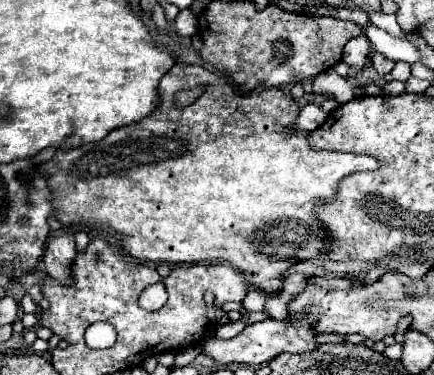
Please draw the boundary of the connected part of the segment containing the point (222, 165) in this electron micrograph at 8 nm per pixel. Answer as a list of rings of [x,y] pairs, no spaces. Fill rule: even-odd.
[[[174,66],[170,68],[158,86],[158,108],[154,108],[152,114],[142,118],[136,124],[122,126],[112,130],[106,138],[90,144],[82,144],[76,148],[58,148],[54,158],[44,164],[44,170],[50,174],[50,188],[52,188],[52,204],[54,204],[54,216],[62,222],[62,226],[90,226],[90,228],[104,228],[104,230],[114,230],[118,232],[116,236],[122,236],[122,250],[134,258],[140,260],[158,260],[158,262],[168,262],[168,264],[178,264],[178,262],[228,262],[242,270],[246,274],[246,280],[260,288],[266,290],[268,294],[280,292],[282,282],[284,282],[284,272],[288,272],[294,264],[304,262],[314,256],[324,256],[326,252],[326,242],[328,242],[328,232],[324,230],[322,222],[318,220],[316,214],[316,202],[322,200],[330,204],[338,192],[338,184],[342,178],[356,174],[356,172],[372,172],[378,170],[382,164],[374,156],[358,156],[358,154],[338,154],[338,152],[326,152],[326,150],[314,150],[310,148],[308,142],[308,132],[294,130],[294,120],[300,114],[298,102],[290,96],[284,94],[278,88],[254,92],[254,94],[240,94],[236,92],[236,86],[230,86],[230,82],[224,76],[218,76],[202,66],[194,66],[194,76],[190,74],[190,66]],[[196,86],[202,86],[202,94],[198,100],[194,100],[190,106],[176,106],[176,94],[182,90],[192,90]]]

